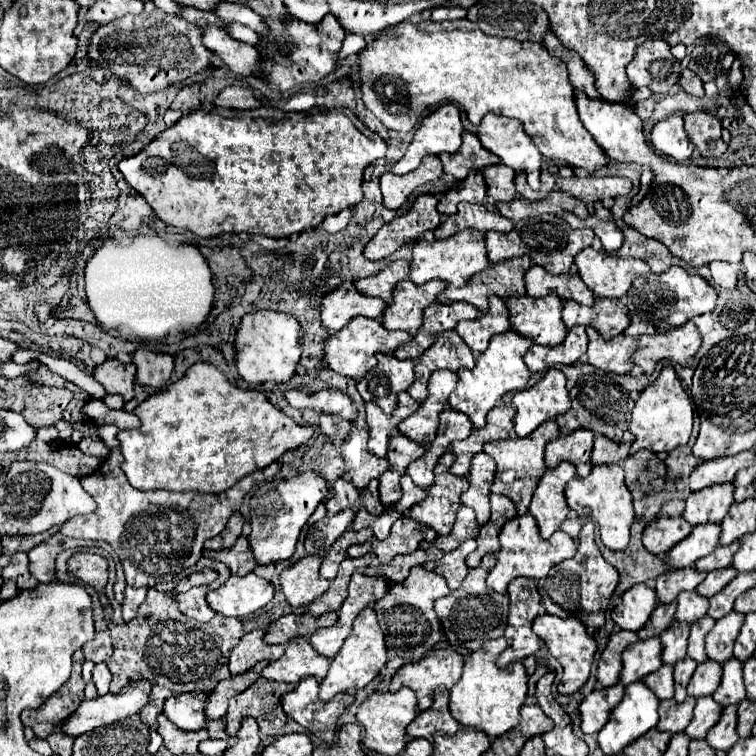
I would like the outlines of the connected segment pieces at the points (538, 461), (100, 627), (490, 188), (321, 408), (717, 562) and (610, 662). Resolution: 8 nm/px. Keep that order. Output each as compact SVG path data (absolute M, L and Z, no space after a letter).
M548 420L548 422L540 424L528 438L506 438L506 440L496 440L496 442L484 444L484 452L490 454L496 462L496 478L492 482L490 492L510 498L520 516L528 512L532 494L534 494L544 470L546 470L544 446L546 446L546 442L554 440L556 436L560 436L560 428L554 420Z
M96 602L96 604L98 604L98 614L94 614L96 636L94 636L94 640L90 640L82 646L82 652L84 652L86 660L106 662L112 656L112 642L110 642L110 632L108 632L108 622L104 620L104 608L100 602Z
M494 164L482 170L484 174L484 184L486 184L486 194L488 194L488 208L494 210L494 204L498 200L512 200L516 198L514 190L514 170L504 166L504 164Z
M320 390L314 394L304 394L304 392L284 392L286 400L290 402L292 408L296 410L314 410L314 412L324 412L324 414L338 414L340 418L352 422L356 418L356 408L350 402L346 394L340 394L340 390Z
M734 542L732 546L718 546L712 554L708 554L708 556L700 558L700 562L696 562L696 570L712 572L712 570L728 568L732 564L732 556L736 554L738 548L740 548L740 542Z
M620 630L618 634L614 634L608 642L608 646L604 648L600 660L598 660L598 670L596 670L596 680L600 686L608 688L618 684L618 676L622 670L622 652L630 646L638 642L636 632L626 632Z

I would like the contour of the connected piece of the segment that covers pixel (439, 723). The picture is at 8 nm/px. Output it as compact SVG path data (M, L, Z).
M436 688L434 704L412 720L412 726L408 726L408 736L432 740L432 734L438 730L452 736L456 734L458 728L460 724L456 724L456 720L450 716L450 710L448 710L448 690Z

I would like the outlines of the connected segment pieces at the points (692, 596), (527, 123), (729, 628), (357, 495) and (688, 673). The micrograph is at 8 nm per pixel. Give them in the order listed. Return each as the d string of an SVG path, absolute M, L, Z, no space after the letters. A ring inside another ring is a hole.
M696 590L684 592L678 598L676 620L694 624L694 622L698 622L700 618L706 616L706 610L708 610L708 598L700 598L700 594L696 594Z
M408 20L400 26L392 26L392 30L380 32L378 40L368 44L358 56L364 102L372 106L372 114L388 130L410 132L414 130L422 112L442 104L456 104L466 110L466 116L474 126L478 126L488 112L520 120L526 134L536 142L544 158L562 160L574 168L584 168L588 172L594 172L608 164L608 156L604 154L604 150L582 126L576 110L576 94L570 86L566 64L560 58L550 56L548 50L538 42L518 42L514 38L488 36L474 22L468 20L420 24L412 24Z
M736 612L726 614L724 618L720 618L720 622L716 622L716 626L708 632L706 638L706 654L710 660L724 664L732 658L732 648L740 634L742 622L744 618L740 618L740 614Z
M336 480L332 486L332 500L338 510L366 508L370 514L380 514L384 510L378 498L378 480L370 480L364 490L358 490L356 486L352 486L352 482Z
M684 658L684 660L676 662L676 666L674 666L674 680L676 680L674 700L676 700L676 702L684 702L684 698L686 698L686 686L688 686L688 682L690 682L696 666L698 666L698 664L692 662L690 658Z

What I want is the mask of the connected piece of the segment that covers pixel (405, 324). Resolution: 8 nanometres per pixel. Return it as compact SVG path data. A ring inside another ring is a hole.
M402 280L396 284L392 302L386 306L382 314L382 324L388 330L404 330L414 334L420 328L420 318L424 308L436 302L436 296L446 288L446 282L432 280L422 286L412 284L410 280Z

